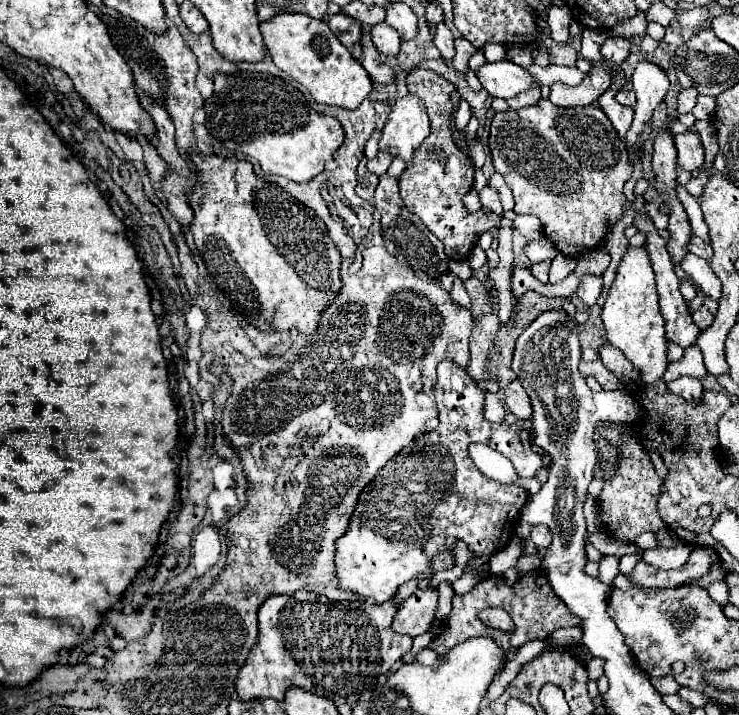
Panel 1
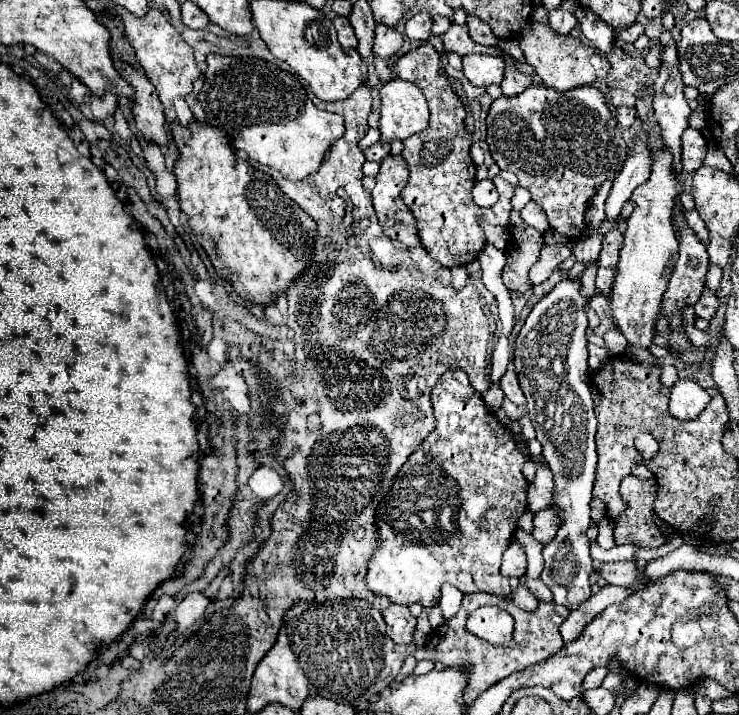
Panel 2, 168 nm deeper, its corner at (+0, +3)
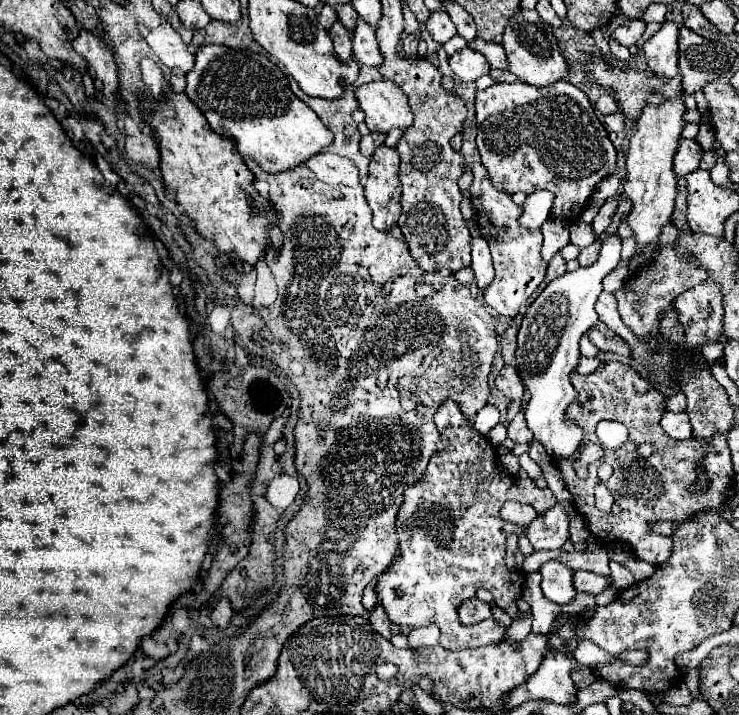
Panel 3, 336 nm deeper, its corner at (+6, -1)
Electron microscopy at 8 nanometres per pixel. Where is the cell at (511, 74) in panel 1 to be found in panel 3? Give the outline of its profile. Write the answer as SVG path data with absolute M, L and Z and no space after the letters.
M470 47L460 49L458 53L454 53L452 57L448 57L450 69L464 81L464 83L472 83L482 75L488 75L490 65L486 65L486 59L480 53L474 53Z

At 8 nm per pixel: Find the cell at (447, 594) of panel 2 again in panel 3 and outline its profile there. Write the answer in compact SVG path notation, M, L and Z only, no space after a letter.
M436 625L420 627L408 635L408 649L422 649L422 647L432 647L438 645L440 629Z

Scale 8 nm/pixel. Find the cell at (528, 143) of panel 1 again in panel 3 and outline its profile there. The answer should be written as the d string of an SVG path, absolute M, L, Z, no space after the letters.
M564 79L550 87L532 87L516 81L494 83L484 91L476 91L476 121L476 145L492 185L510 195L516 191L524 191L526 195L538 189L552 191L556 195L552 217L562 217L568 221L578 219L582 213L580 203L588 203L588 197L598 181L608 177L616 167L616 149L608 139L606 127L598 121L586 93Z

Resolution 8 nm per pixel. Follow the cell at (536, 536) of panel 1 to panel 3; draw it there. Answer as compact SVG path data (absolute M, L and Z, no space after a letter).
M568 503L556 505L554 509L538 515L530 525L528 525L528 539L534 545L536 551L540 549L562 549L564 543L570 539L568 533L568 511L572 507Z

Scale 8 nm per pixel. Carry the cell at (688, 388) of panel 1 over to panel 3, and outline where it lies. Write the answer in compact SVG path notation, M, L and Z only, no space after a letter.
M666 411L662 415L660 425L672 439L690 439L692 437L692 425L690 425L690 419L686 413Z

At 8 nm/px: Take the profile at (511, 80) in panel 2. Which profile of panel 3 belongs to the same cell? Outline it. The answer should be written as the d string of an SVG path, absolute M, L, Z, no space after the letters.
M474 39L468 43L470 49L482 53L486 57L486 61L496 67L496 69L506 69L506 55L502 53L502 45L498 43L492 43L492 41L482 41L482 39Z

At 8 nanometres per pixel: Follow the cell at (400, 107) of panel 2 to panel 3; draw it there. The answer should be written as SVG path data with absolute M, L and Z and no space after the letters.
M372 81L356 87L354 97L366 115L370 131L388 133L390 129L406 129L412 123L412 111L404 91L394 81Z

